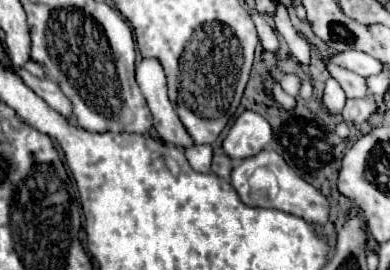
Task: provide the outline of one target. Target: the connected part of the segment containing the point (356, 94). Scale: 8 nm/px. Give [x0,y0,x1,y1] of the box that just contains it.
[323,58,367,98]

